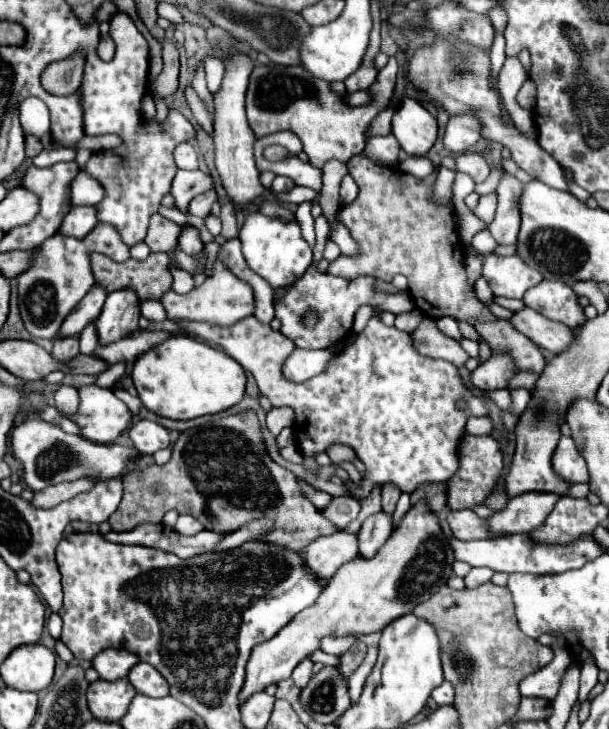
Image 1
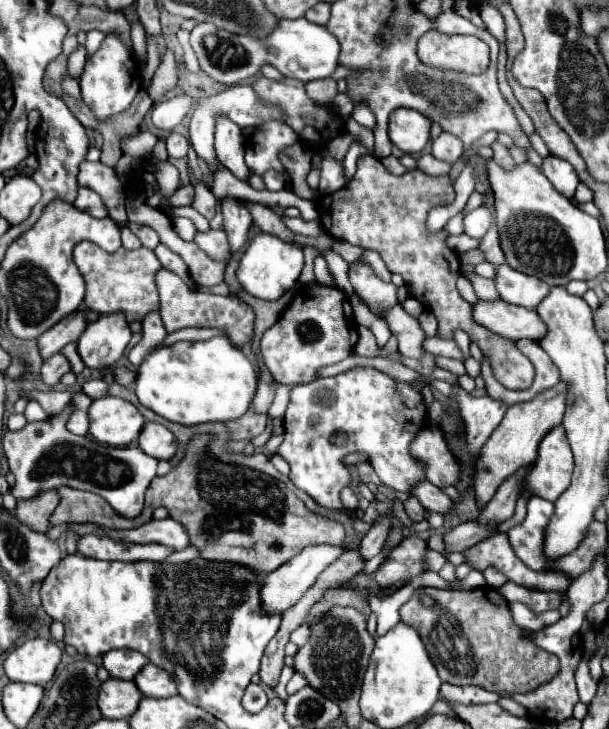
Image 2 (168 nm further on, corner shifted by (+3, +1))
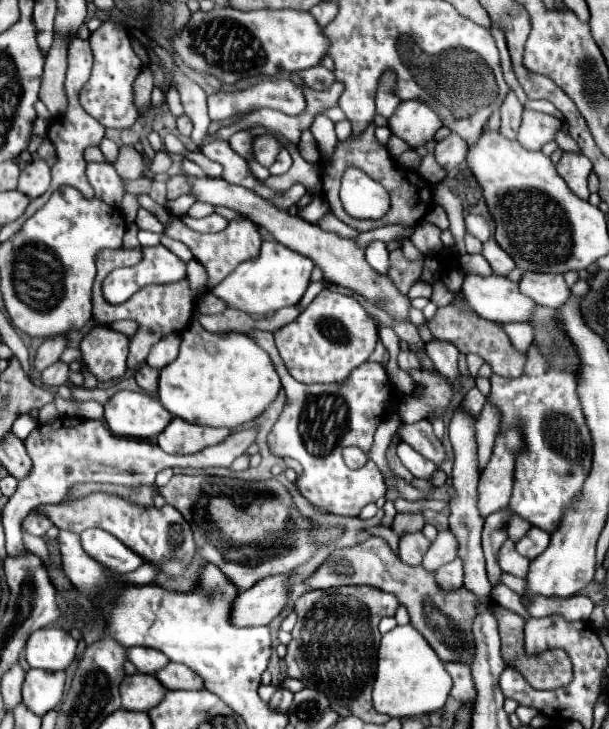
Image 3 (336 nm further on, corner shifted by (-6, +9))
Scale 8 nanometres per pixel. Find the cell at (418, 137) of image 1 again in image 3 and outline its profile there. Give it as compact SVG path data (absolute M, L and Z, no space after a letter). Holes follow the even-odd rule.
M401 101L389 117L389 129L401 137L411 149L433 141L441 119L423 101Z

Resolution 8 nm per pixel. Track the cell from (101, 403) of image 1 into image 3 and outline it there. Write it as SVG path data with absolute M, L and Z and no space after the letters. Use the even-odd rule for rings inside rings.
M119 391L105 403L105 423L113 433L123 437L153 439L171 419L173 415L157 397L141 391Z

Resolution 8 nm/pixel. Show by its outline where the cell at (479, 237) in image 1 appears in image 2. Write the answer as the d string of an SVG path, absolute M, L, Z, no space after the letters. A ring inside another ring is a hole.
M458 235L458 237L450 237L448 245L452 245L456 249L456 253L466 253L470 249L478 249L480 239L472 239L468 235Z

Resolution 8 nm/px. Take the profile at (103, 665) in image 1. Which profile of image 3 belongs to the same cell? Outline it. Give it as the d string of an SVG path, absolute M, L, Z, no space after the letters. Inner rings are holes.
M131 647L129 661L135 663L139 673L149 673L149 675L155 675L169 663L169 659L161 651L149 647Z

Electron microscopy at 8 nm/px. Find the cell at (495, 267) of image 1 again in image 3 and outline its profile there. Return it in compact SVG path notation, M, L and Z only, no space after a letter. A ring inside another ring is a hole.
M525 273L519 289L535 303L553 309L561 307L571 297L571 289L559 273Z

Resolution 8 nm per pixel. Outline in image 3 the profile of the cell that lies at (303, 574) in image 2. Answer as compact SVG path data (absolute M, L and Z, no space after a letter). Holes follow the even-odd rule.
M289 573L267 577L251 589L239 593L231 603L231 625L235 627L261 627L269 625L281 613L289 599L287 587Z

